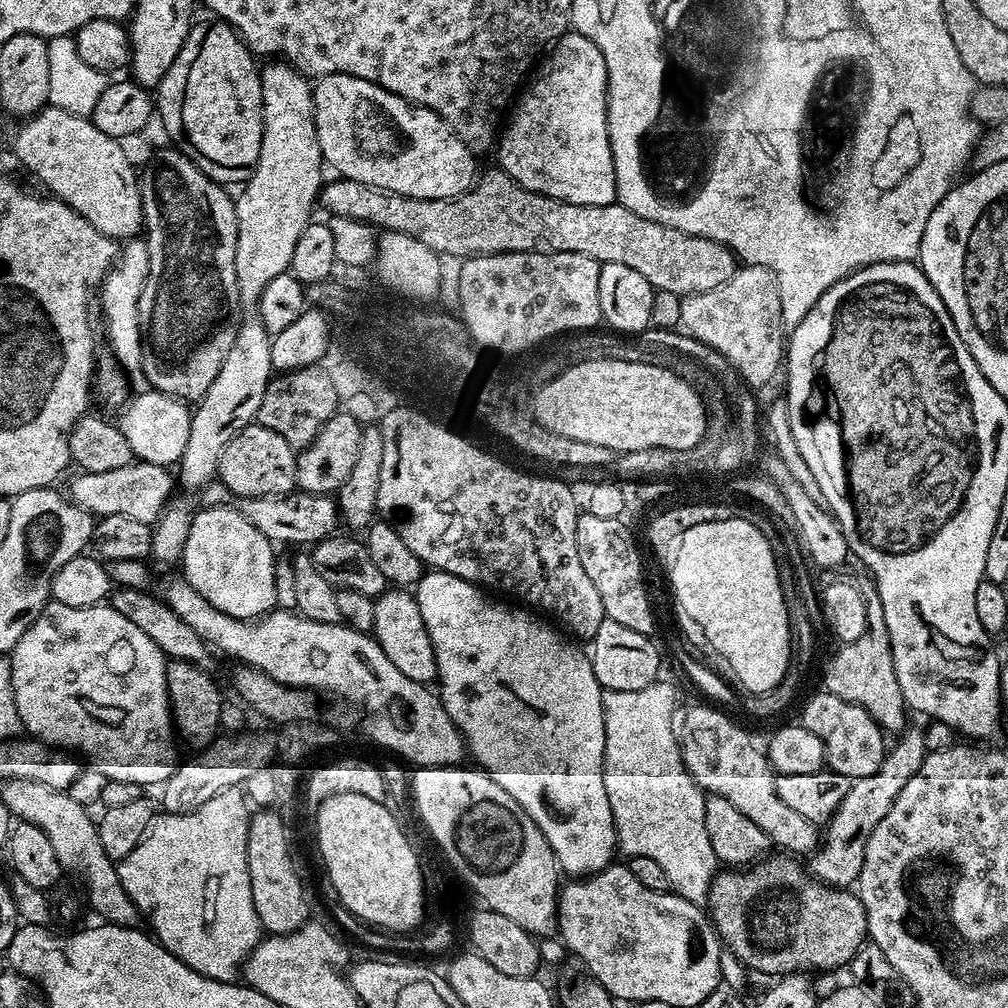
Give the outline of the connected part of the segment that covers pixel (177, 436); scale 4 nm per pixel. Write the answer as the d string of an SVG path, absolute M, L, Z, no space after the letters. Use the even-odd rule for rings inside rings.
M147 391L141 396L133 395L119 413L122 434L126 434L126 442L130 442L130 450L137 461L163 468L179 465L186 450L186 438L190 438L192 412L189 405L165 392Z

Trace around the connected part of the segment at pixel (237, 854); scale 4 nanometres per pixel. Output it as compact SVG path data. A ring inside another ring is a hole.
M236 790L222 791L196 812L188 812L184 816L157 815L144 841L116 864L116 873L126 894L130 894L146 924L148 920L152 927L151 935L159 940L160 945L198 974L229 982L237 979L244 960L262 939L260 919L254 910L254 894L250 894L250 811L245 797L239 794Z

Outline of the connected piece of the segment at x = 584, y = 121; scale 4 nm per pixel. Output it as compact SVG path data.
M575 30L565 32L551 45L547 56L548 61L535 69L536 77L534 72L527 81L528 89L526 84L519 93L499 133L498 164L510 178L531 192L571 204L585 204L588 201L588 124L608 120L606 58L602 58L602 50L590 38Z

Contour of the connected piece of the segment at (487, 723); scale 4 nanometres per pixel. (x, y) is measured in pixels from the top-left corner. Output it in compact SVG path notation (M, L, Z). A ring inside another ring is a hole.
M435 570L425 571L424 577L414 585L414 595L418 606L422 610L422 622L426 622L426 630L430 634L430 642L436 655L436 674L438 685L440 684L440 688L438 687L440 701L444 704L446 714L450 714L456 728L464 735L464 742L471 759L473 756L477 760L475 763L488 773L488 777L494 782L498 782L498 786L502 786L502 790L506 790L506 794L510 794L510 798L514 798L514 802L518 802L518 806L522 806L522 810L526 810L526 814L530 814L530 818L538 826L538 830L542 830L550 850L556 856L556 863L565 877L587 878L596 872L601 872L603 868L607 868L609 864L613 863L618 849L615 818L614 814L611 813L610 801L606 796L605 783L603 782L603 691L598 678L594 678L592 662L586 655L585 649L583 652L582 649L575 648L563 636L563 634L565 635L563 631L560 631L561 633L555 632L550 625L543 624L539 620L541 617L533 614L527 607L516 606L520 608L511 608L508 604L499 604L498 601L491 600L488 597L491 595L485 589L466 582L454 574L446 574Z

